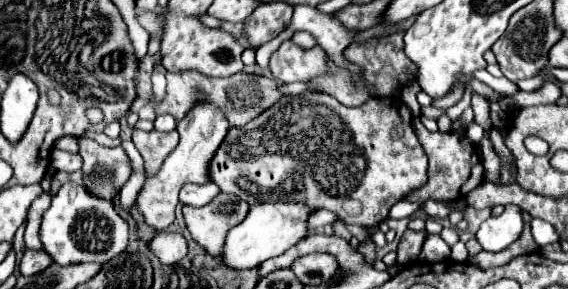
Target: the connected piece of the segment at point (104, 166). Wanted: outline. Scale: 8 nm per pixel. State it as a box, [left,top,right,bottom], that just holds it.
[78,137,132,199]

